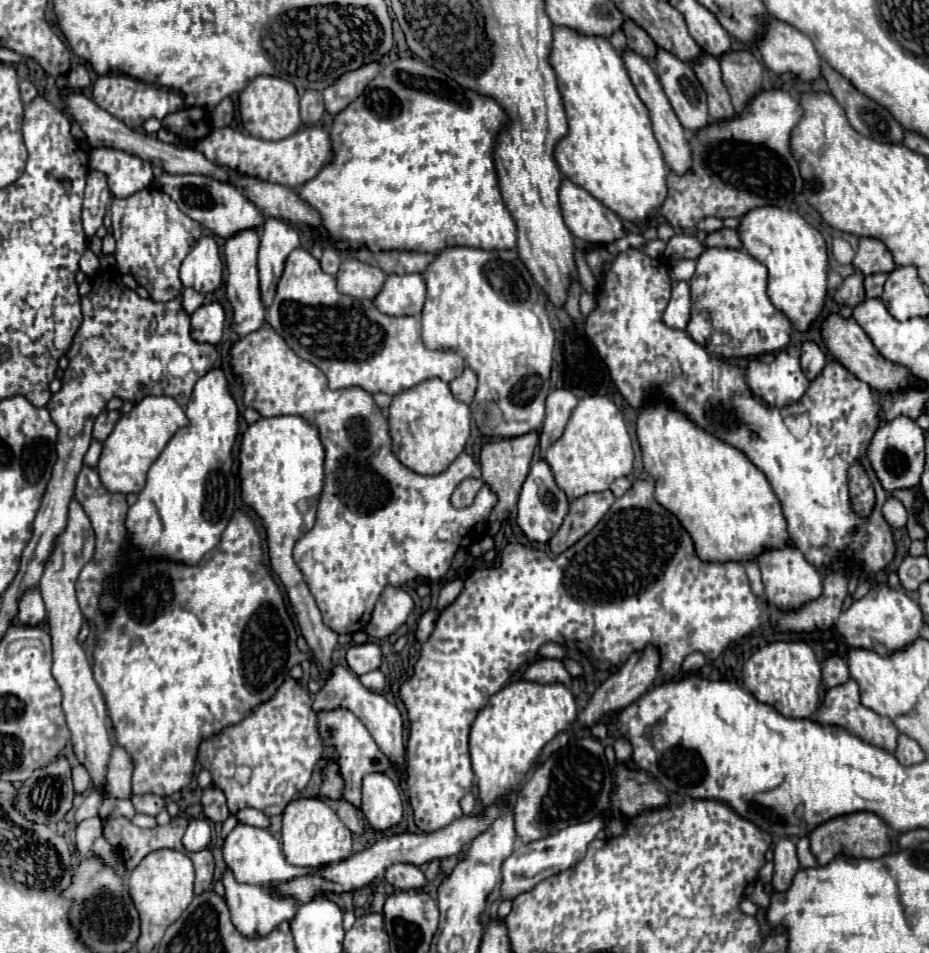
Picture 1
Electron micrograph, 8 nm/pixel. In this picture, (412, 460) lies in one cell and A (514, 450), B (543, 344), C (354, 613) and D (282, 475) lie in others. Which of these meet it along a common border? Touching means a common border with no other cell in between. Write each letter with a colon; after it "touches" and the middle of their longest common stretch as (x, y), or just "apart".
A: apart
B: touches (470, 415)
C: touches (407, 466)
D: apart

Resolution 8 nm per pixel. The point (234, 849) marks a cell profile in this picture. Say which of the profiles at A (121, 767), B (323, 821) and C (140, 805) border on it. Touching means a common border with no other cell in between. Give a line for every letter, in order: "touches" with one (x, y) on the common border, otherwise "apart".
A: apart
B: touches (288, 862)
C: apart

